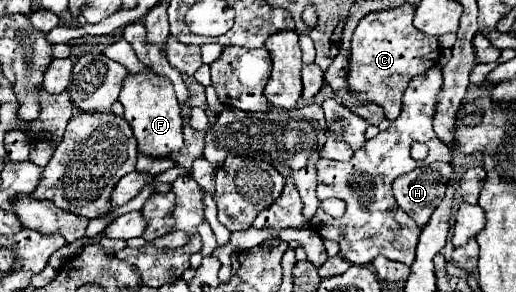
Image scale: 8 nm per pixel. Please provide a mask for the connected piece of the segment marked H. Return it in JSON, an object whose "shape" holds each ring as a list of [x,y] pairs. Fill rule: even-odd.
{"shape":[[[433,163],[417,167],[393,181],[393,195],[397,205],[419,225],[425,227],[433,209],[445,197],[453,175],[451,163]]]}

